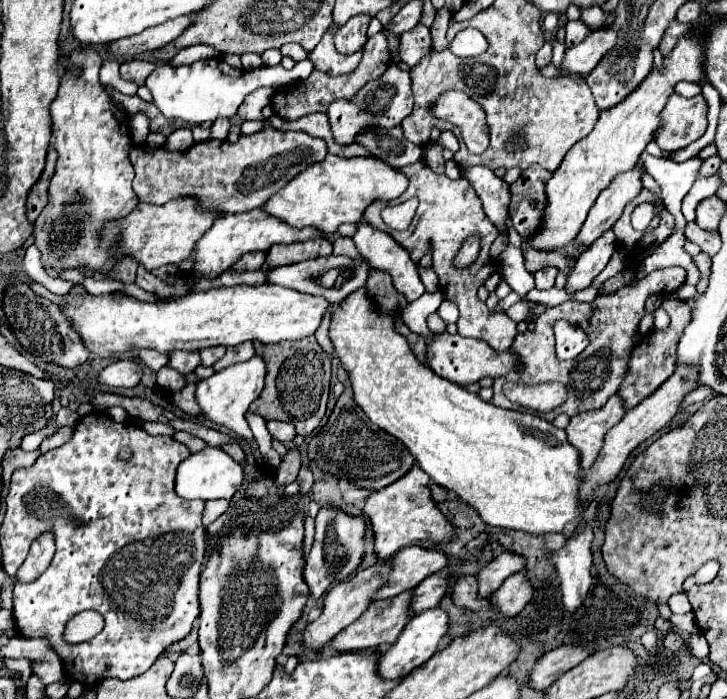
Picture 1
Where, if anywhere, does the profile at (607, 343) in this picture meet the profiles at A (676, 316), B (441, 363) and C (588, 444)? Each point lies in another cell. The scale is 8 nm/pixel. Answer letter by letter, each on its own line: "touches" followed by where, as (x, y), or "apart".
A: touches (625, 368)
B: touches (512, 369)
C: touches (595, 408)

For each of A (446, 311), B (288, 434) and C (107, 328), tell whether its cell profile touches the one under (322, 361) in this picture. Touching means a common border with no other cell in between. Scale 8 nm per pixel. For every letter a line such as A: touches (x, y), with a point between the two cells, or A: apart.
A: apart
B: touches (285, 422)
C: touches (282, 340)

